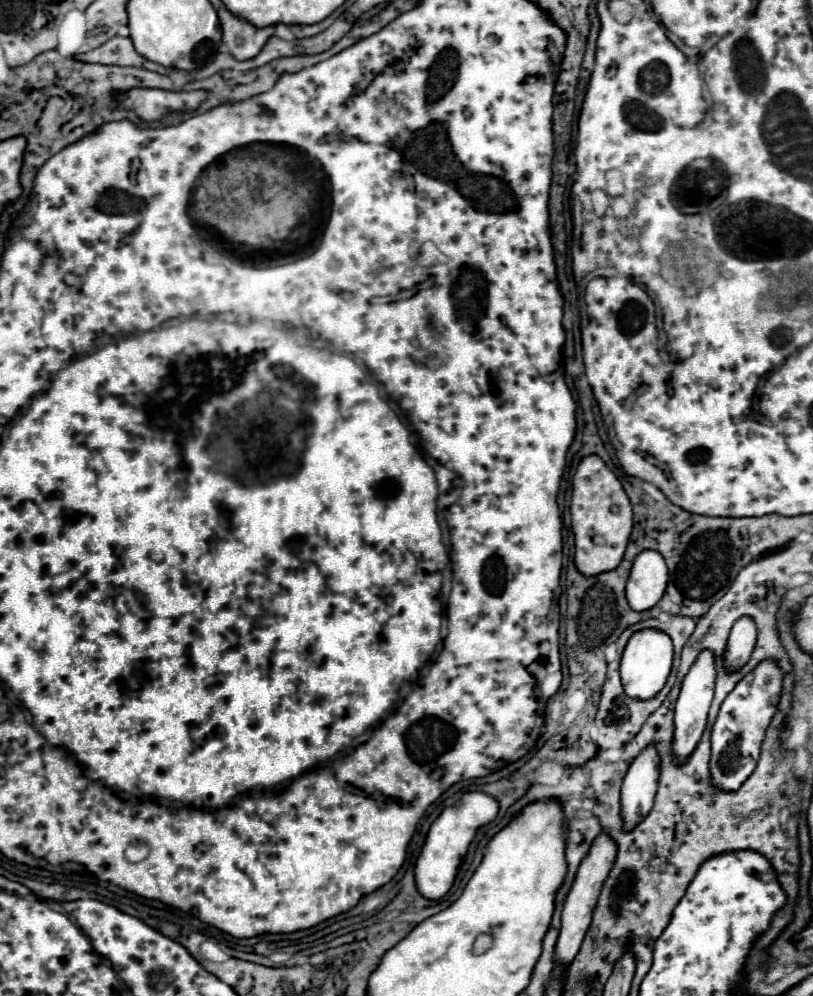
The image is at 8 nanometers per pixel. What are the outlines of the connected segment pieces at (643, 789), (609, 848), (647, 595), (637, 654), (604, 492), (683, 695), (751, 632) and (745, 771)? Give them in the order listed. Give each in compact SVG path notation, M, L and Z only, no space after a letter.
M653 744L643 748L643 752L629 766L623 788L621 788L621 812L625 828L631 830L641 822L653 806L657 794L657 776L659 776L661 756Z
M601 832L595 838L595 842L591 844L587 856L583 858L583 862L577 870L575 882L571 886L571 892L567 894L567 900L565 900L565 908L563 908L563 916L561 916L561 932L559 932L559 940L557 940L557 948L555 948L555 960L557 960L559 968L567 966L579 952L583 936L591 924L591 912L597 904L597 898L599 898L605 878L607 878L609 870L613 868L615 858L617 858L617 842L611 836L605 836L605 832Z
M643 550L637 554L625 588L629 606L637 612L655 606L665 592L667 578L667 564L657 550Z
M643 628L637 630L625 650L623 650L623 658L621 658L621 680L623 680L623 688L631 698L637 700L649 700L653 698L667 682L667 676L671 672L671 664L673 664L673 642L669 636L665 636L665 632L655 630L655 628Z
M597 454L585 456L573 476L571 496L571 528L575 536L575 566L585 576L597 576L601 572L617 568L621 562L629 534L633 528L631 502L617 480L617 476L605 466Z
M701 650L695 664L691 666L691 670L687 672L677 704L675 704L675 738L673 738L673 750L677 754L679 760L687 760L687 756L693 752L693 748L697 746L705 724L707 724L707 712L709 712L709 704L713 700L713 692L715 692L715 656L711 650Z
M741 616L737 624L733 624L729 642L727 642L727 652L725 652L725 668L727 670L739 670L751 656L753 648L757 642L757 626L749 616Z
M761 660L725 698L711 730L711 778L717 788L737 790L755 770L765 732L781 698L783 676L785 674L775 660Z

